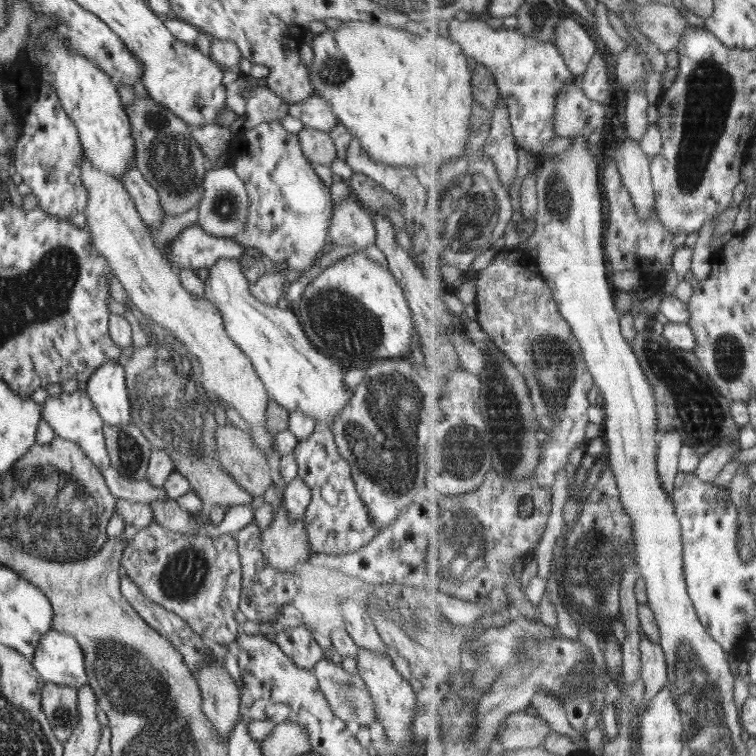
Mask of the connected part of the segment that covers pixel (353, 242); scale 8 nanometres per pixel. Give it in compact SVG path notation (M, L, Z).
M354 195L349 196L340 204L335 204L328 236L334 244L368 248L375 244L376 238L373 217Z

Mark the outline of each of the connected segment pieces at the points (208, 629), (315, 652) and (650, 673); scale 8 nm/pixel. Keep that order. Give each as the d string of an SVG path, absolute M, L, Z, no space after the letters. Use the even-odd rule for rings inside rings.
M152 522L146 528L139 529L124 549L121 566L152 602L185 620L196 634L204 634L222 646L235 649L238 624L234 613L239 610L242 569L237 541L233 535L216 539L202 532L198 535L180 534Z
M305 626L276 631L273 639L294 664L303 669L312 670L313 666L325 656L320 645L316 643L312 631Z
M646 636L642 641L643 676L646 685L644 703L648 704L661 690L671 682L669 660L662 643L654 642Z

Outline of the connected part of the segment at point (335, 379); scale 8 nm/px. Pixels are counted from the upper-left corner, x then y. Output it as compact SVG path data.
M218 259L203 273L203 278L205 297L219 308L226 334L248 356L270 399L288 412L304 413L315 422L327 422L332 428L335 418L352 398L344 386L340 361L324 355L311 344L292 306L283 310L256 300L239 260Z

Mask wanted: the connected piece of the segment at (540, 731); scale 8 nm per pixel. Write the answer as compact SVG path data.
M516 712L510 715L501 731L501 740L509 750L518 748L544 747L554 734L554 728L548 720L530 712Z

